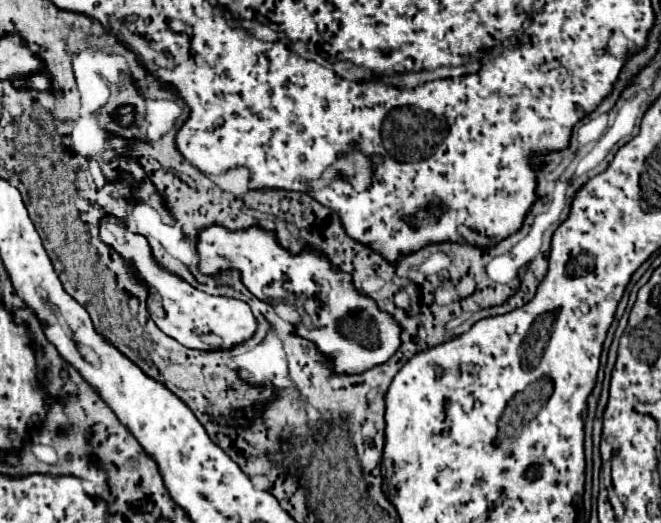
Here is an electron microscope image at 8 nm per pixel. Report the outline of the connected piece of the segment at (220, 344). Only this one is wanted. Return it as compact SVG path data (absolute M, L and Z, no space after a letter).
M106 214L104 220L100 220L100 240L110 246L118 256L124 256L128 260L128 266L132 268L132 274L136 282L144 282L150 300L148 300L148 312L154 324L170 338L180 342L184 348L200 350L200 352L212 352L212 350L232 350L234 346L250 340L258 328L258 320L254 318L250 306L244 300L236 298L224 298L224 296L212 296L206 292L196 290L186 280L176 276L174 272L168 272L164 266L156 264L156 258L152 256L150 244L142 234L132 232L124 220Z

